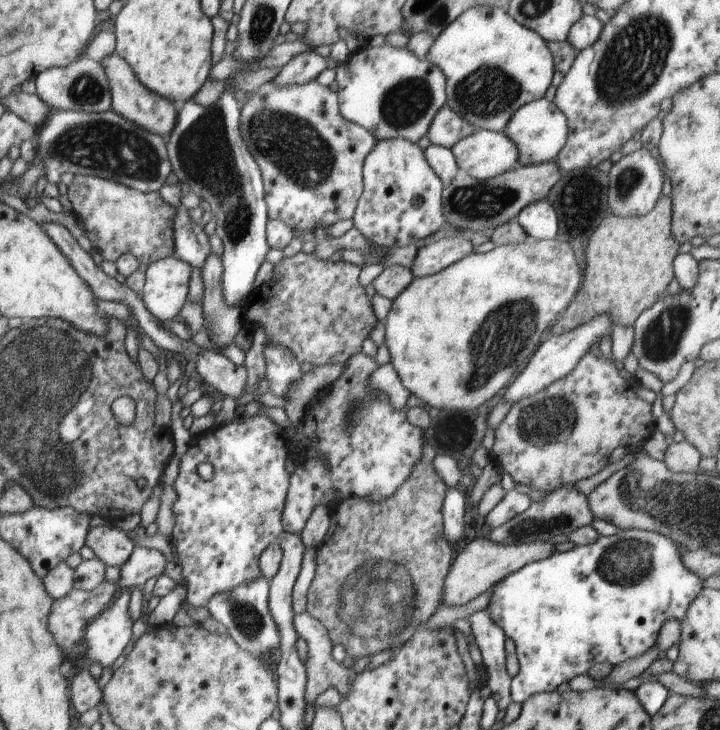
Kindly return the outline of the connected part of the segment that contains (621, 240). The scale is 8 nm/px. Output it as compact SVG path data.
M660 194L652 212L644 216L606 216L604 222L594 230L585 250L586 268L584 280L578 294L568 308L556 319L552 334L560 335L578 327L600 314L608 314L610 320L622 326L633 326L644 310L650 308L658 299L666 295L668 284L674 278L673 262L678 255L680 243L672 236L672 201L668 195Z

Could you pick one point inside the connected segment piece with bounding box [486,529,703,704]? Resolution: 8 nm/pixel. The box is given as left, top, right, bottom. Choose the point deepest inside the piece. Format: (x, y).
(604, 602)

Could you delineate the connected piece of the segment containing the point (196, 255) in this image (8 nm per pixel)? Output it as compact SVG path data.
M176 208L172 232L175 256L190 264L192 268L202 270L206 258L210 256L210 242L204 229L190 218L188 209Z

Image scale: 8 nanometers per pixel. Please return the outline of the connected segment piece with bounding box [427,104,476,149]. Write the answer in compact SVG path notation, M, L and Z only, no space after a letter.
M447 104L442 106L432 119L427 130L431 144L452 148L476 130L467 120L456 114Z

